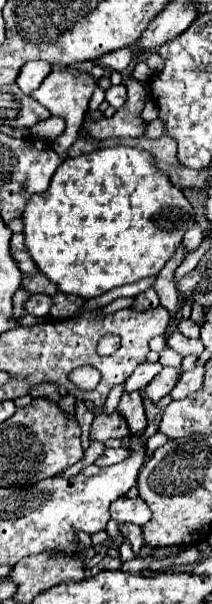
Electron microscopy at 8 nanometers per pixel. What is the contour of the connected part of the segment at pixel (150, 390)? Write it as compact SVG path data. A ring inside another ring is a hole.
M163 367L163 371L147 385L147 397L157 403L177 385L177 379L179 379L179 371L175 367Z

